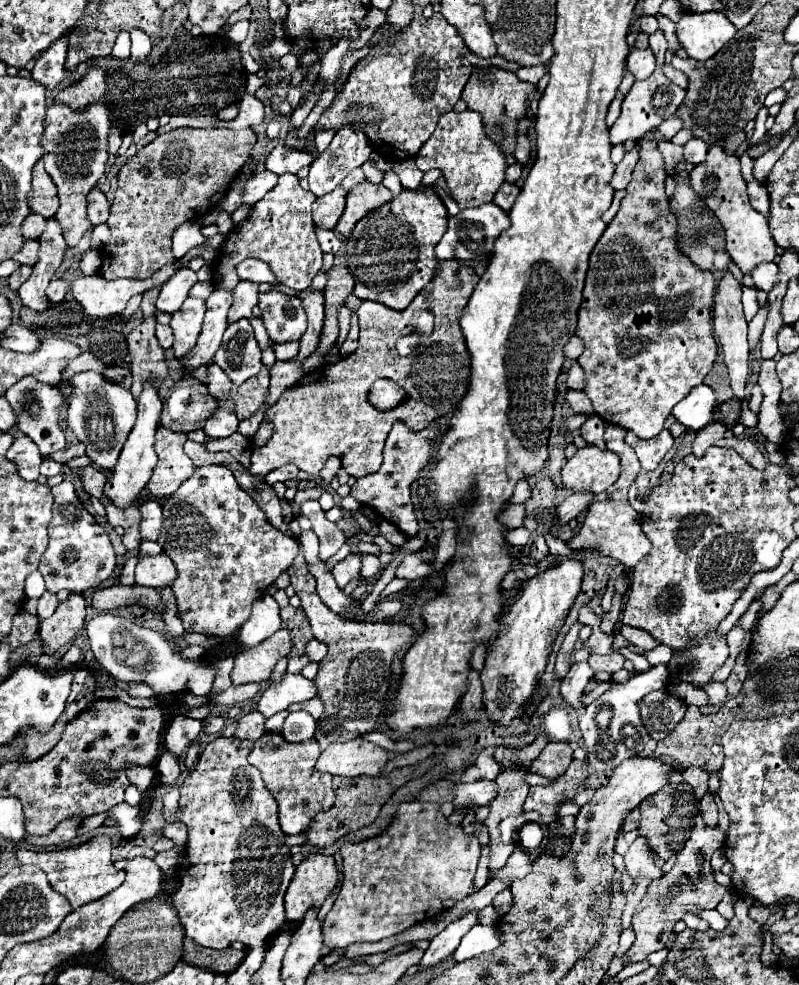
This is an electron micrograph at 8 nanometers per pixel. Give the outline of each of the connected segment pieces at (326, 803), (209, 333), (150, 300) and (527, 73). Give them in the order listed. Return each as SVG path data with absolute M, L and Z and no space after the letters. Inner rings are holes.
M264 733L250 753L250 763L260 769L266 789L278 801L278 815L280 827L286 835L298 835L306 831L320 811L328 811L334 805L334 789L332 789L332 775L320 773L314 769L314 763L320 755L320 749L314 739L302 743L288 743L282 741L278 733Z
M218 287L206 301L206 317L202 325L202 333L198 337L196 347L186 357L186 367L198 367L210 363L214 353L222 343L222 333L228 327L228 307L232 303L232 289Z
M160 287L148 289L144 293L142 299L142 325L138 325L136 329L132 329L132 333L126 335L128 341L128 349L132 355L132 363L130 363L130 371L134 377L134 383L130 387L132 395L138 397L142 391L142 383L152 375L158 377L160 381L168 375L168 367L164 361L164 349L160 347L156 333L154 333L154 325L156 325L156 299L160 295Z
M536 65L530 67L530 69L520 69L516 75L518 75L520 81L528 81L528 83L537 84L546 72L545 65Z

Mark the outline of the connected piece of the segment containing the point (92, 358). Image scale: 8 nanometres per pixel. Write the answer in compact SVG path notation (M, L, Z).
M86 351L86 353L82 353L80 357L76 357L68 367L66 367L66 371L62 373L62 379L64 381L68 381L72 375L76 375L76 373L80 373L80 371L88 371L88 369L94 369L94 371L104 371L106 369L106 365L100 361L100 357L96 357L94 353L90 353L90 351Z

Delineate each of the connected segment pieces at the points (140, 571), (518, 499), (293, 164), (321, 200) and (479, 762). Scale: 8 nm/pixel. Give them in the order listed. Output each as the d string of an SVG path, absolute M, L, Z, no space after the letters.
M162 553L162 555L144 555L138 559L136 565L136 583L144 587L162 587L162 585L172 585L176 579L176 569L172 559Z
M520 479L516 483L516 487L514 487L514 493L508 499L508 503L522 503L522 501L526 501L526 497L528 497L528 481L526 479Z
M276 147L276 149L272 149L272 153L266 159L266 169L276 175L298 173L302 167L310 165L312 161L314 161L314 157L306 151L298 151L292 147Z
M336 187L324 197L318 197L312 207L314 225L320 229L334 229L346 203L346 191L342 187Z
M482 749L478 753L474 767L478 767L481 778L489 780L495 780L500 771L500 765L492 756L492 751L488 751L488 749Z

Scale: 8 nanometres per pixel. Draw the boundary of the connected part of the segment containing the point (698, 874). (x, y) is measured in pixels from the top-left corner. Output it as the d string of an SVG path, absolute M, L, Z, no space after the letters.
M698 815L690 839L686 841L684 849L676 855L678 861L672 867L672 871L668 871L668 873L664 873L664 877L652 881L644 899L636 907L636 913L632 917L632 929L636 933L636 939L622 957L624 967L630 963L644 961L652 951L664 949L668 939L672 939L674 923L680 921L684 917L684 913L698 913L700 909L714 909L720 903L720 899L724 895L724 887L718 885L714 879L714 873L710 867L710 857L722 845L724 845L724 833L720 829L708 829Z

